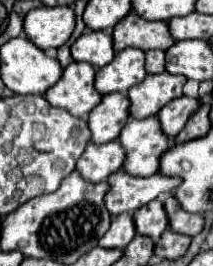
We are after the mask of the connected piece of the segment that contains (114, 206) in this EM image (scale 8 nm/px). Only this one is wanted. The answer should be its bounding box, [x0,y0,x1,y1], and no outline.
[104,171,180,215]

